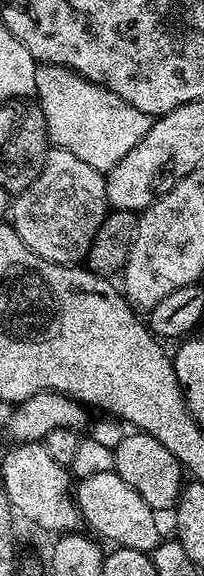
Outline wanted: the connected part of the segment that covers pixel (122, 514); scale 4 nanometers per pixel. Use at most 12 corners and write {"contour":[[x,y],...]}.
{"contour":[[115,471],[79,478],[83,524],[151,554],[157,510]]}

